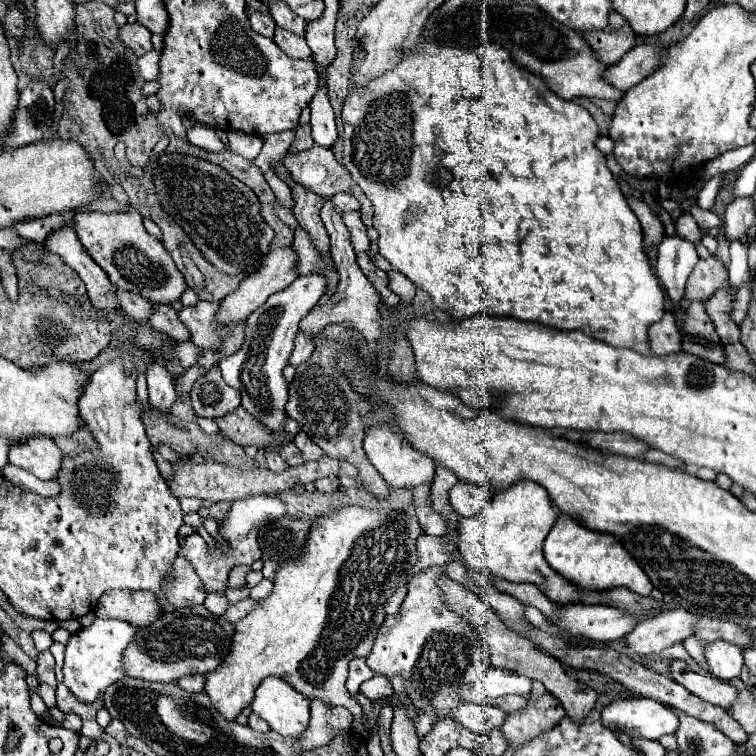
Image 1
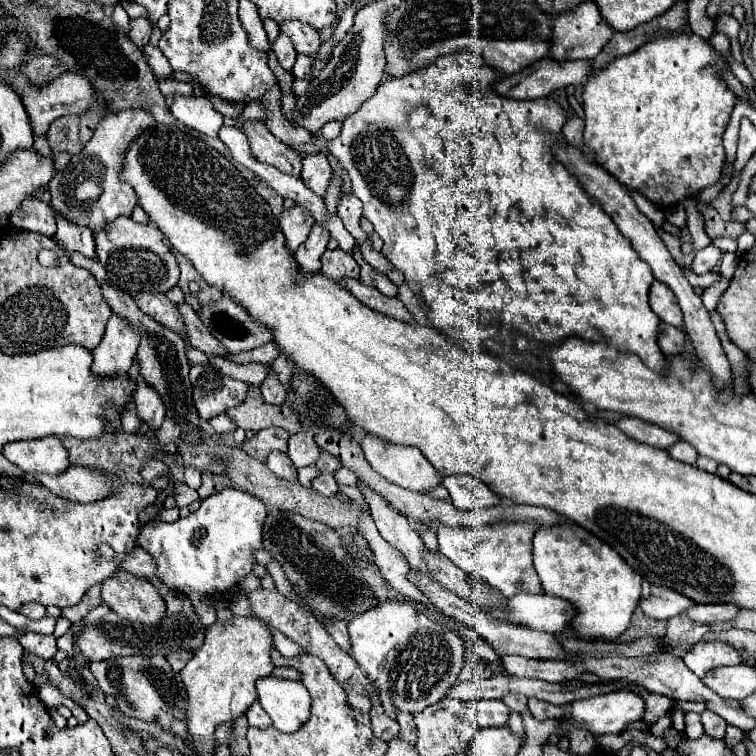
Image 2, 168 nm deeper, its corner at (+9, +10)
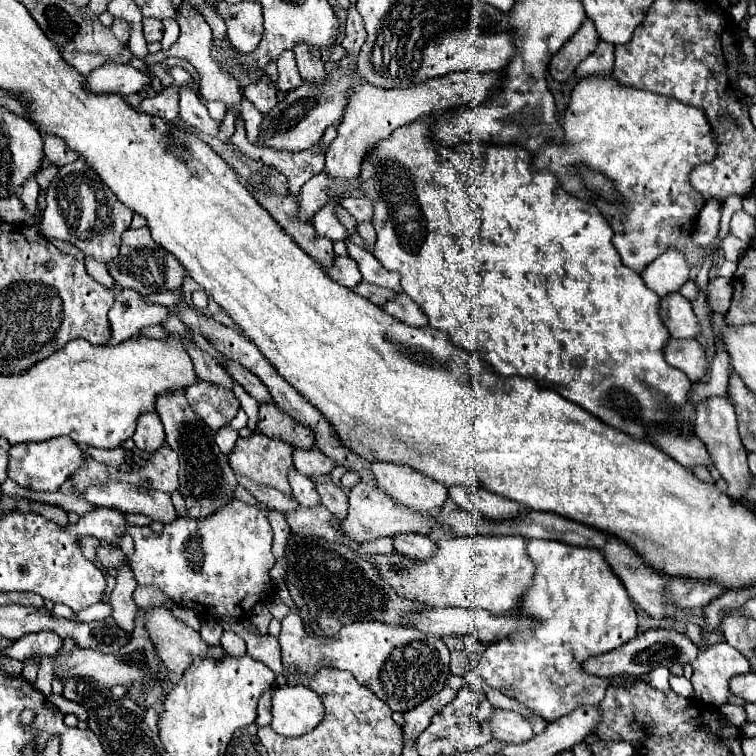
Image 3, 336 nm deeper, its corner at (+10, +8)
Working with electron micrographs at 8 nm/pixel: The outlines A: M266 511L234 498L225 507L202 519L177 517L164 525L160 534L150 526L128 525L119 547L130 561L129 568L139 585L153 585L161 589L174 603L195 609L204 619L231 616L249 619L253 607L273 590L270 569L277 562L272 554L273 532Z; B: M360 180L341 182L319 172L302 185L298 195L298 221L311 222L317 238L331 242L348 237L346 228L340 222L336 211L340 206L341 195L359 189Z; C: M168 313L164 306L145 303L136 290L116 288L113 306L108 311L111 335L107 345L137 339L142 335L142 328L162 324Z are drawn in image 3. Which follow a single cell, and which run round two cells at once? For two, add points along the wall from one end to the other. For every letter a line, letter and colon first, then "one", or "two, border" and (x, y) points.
A: one
B: two, border (340, 195), (337, 193), (331, 194), (313, 214), (311, 221)
C: one

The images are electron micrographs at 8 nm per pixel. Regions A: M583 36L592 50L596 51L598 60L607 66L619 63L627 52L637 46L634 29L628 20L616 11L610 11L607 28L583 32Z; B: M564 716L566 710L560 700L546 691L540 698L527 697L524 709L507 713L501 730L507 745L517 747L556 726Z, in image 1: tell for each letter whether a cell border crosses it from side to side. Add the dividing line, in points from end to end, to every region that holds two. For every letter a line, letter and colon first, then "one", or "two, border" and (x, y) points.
A: one
B: one

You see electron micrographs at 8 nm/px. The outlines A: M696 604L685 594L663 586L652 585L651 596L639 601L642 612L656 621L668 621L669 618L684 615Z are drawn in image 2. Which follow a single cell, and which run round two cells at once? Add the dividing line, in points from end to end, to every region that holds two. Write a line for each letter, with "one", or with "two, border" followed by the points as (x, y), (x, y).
A: one

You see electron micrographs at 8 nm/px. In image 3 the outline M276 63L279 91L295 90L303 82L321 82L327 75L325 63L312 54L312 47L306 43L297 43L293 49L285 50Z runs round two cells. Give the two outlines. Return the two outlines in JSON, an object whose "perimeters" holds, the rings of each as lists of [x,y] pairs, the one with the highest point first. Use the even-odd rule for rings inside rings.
{"perimeters":[[[[297,43],[293,51],[302,81],[321,82],[327,75],[325,63],[312,54],[312,47],[306,43]]],[[[293,49],[282,52],[276,60],[278,65],[278,81],[276,87],[279,91],[291,91],[302,85],[303,81],[299,74],[296,57]]]]}

